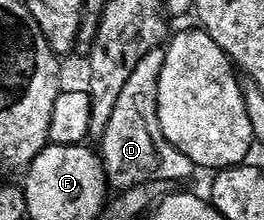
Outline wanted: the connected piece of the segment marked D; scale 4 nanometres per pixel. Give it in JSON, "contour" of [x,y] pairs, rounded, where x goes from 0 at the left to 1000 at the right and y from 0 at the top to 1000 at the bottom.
{"contour":[[[606,209],[549,241],[473,364],[458,427],[443,436],[443,477],[428,477],[413,568],[398,568],[383,618],[390,764],[405,777],[405,827],[424,855],[462,859],[564,823],[625,823],[636,841],[663,841],[674,814],[708,814],[723,791],[742,791],[739,741],[636,641],[625,605],[610,605],[610,550],[595,550],[595,368],[614,291],[617,227]]]}

